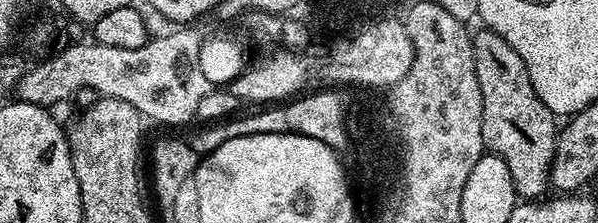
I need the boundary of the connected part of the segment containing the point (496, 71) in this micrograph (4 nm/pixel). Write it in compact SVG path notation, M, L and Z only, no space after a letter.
M484 27L478 30L478 33L472 34L472 38L475 75L479 79L479 91L483 99L483 143L488 152L507 163L507 171L511 171L511 183L515 183L518 198L540 198L541 192L550 188L549 172L557 146L558 118L535 95L535 87L531 87L531 75L527 75L527 67L523 59L519 59L515 47L511 47L511 43L507 43L507 39L495 31Z

